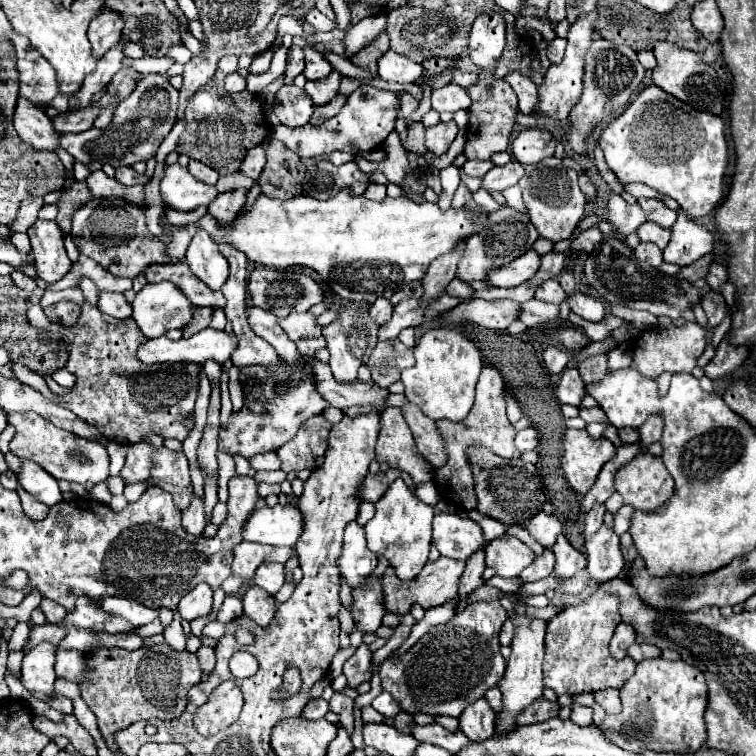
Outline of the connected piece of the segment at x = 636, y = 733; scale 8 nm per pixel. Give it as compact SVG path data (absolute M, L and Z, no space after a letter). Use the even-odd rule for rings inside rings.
M658 657L638 663L634 677L630 677L626 681L626 687L622 687L620 691L620 701L622 701L622 711L616 715L606 715L602 725L596 727L600 729L602 735L606 735L606 739L610 739L614 745L626 751L642 753L650 749L650 751L670 751L670 753L686 753L686 751L696 753L706 741L704 711L708 705L708 687L704 675L686 661L668 661L664 657Z

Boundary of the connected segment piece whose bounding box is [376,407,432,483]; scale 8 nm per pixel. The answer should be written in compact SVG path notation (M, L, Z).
M386 407L380 413L380 435L376 443L376 461L408 473L416 483L432 481L432 467L416 449L410 427L398 407Z

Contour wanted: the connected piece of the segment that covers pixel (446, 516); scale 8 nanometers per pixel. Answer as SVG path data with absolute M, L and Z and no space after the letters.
M438 513L434 515L434 521L432 521L432 543L436 545L440 555L466 561L474 551L484 547L484 535L482 535L482 529L472 519L460 519L458 515L452 515L452 513Z

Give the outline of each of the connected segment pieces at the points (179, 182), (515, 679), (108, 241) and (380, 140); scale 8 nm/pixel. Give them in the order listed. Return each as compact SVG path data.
M172 165L164 169L164 177L160 181L160 193L162 201L176 209L176 211L192 211L200 205L212 203L218 195L218 189L214 185L206 185L196 181L186 167Z
M526 615L512 617L514 623L514 639L512 639L512 655L508 659L506 675L500 683L500 691L504 697L504 709L500 713L500 723L496 725L496 731L512 731L514 729L514 715L518 715L524 707L528 707L532 701L542 697L544 683L542 683L542 659L544 659L544 633L546 633L546 621L532 619Z
M116 197L90 199L86 205L82 205L72 217L72 241L80 253L94 259L98 265L118 277L134 279L148 265L166 263L166 245L148 233L144 209Z
M360 85L348 97L348 101L340 109L340 113L336 117L332 117L330 121L326 121L318 127L306 125L306 127L294 127L294 129L276 125L276 127L272 127L272 137L282 141L288 149L298 153L300 157L324 157L334 151L348 151L352 155L366 153L372 149L380 149L384 145L386 137L390 135L390 131L394 129L396 103L398 103L398 97L394 93L382 91L382 89L376 89L370 85Z

